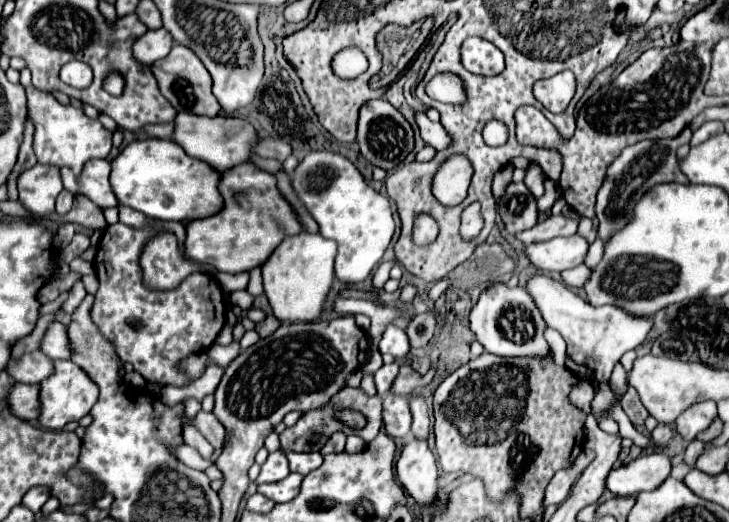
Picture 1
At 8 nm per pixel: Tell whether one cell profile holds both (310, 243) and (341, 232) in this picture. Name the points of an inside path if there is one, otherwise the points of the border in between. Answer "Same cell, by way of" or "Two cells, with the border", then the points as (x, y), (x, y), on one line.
Two cells, with the border (319, 231), (320, 234), (324, 236), (324, 238), (329, 238), (337, 242), (337, 254), (334, 260), (335, 279)

